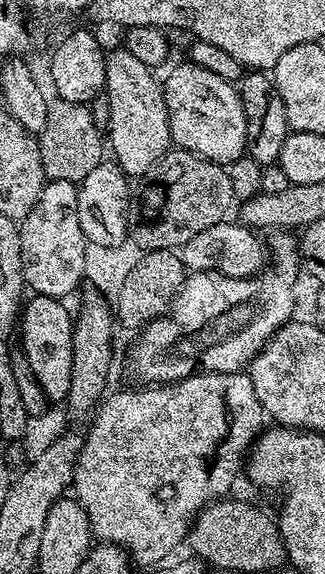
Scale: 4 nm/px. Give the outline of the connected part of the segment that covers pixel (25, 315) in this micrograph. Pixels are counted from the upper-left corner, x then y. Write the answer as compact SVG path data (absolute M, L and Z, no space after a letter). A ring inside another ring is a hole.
M33 295L23 305L18 317L18 342L34 369L34 378L42 386L49 401L67 401L70 394L70 366L72 365L73 313L63 299L54 296ZM32 299L32 301L30 301ZM21 342L21 344L20 344Z

